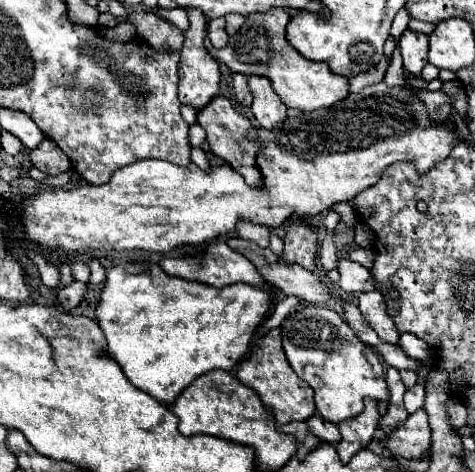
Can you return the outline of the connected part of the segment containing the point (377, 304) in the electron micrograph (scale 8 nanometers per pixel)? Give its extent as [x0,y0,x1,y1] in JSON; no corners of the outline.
[358,291,400,343]

